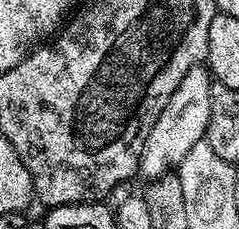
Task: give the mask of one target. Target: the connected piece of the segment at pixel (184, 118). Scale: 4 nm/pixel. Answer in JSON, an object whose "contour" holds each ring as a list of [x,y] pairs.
{"contour":[[[198,65],[192,67],[179,81],[179,89],[171,93],[171,101],[159,113],[155,125],[151,125],[151,133],[147,133],[147,141],[143,145],[141,154],[140,174],[146,180],[152,181],[161,178],[162,175],[168,175],[181,162],[183,157],[187,157],[190,151],[197,143],[205,138],[205,130],[211,117],[211,89],[214,80],[211,78],[208,70],[204,66]]]}

